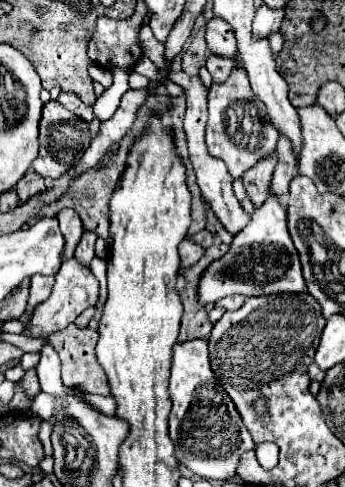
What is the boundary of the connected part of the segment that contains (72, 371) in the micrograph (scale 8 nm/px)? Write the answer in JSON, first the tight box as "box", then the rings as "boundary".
{"box":[49,323,109,395],"boundary":[[[75,323],[49,337],[61,359],[61,379],[65,385],[81,387],[89,393],[109,395],[107,377],[95,359],[95,345],[99,333],[93,329],[79,329]]]}

